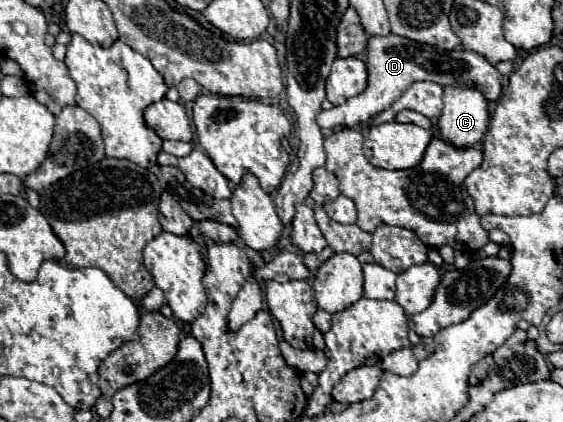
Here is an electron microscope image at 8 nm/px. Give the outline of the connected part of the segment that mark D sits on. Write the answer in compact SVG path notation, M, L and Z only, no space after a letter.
M386 35L386 37L370 37L368 39L368 87L362 95L356 95L348 99L344 105L332 107L330 111L322 111L316 117L316 123L320 129L334 129L338 127L362 127L372 117L388 109L414 81L432 81L442 87L476 87L484 93L486 101L496 101L500 97L500 73L494 65L490 65L482 55L474 51L454 49L454 51L442 51L432 45L422 45L416 41L410 41L406 37L398 35Z

